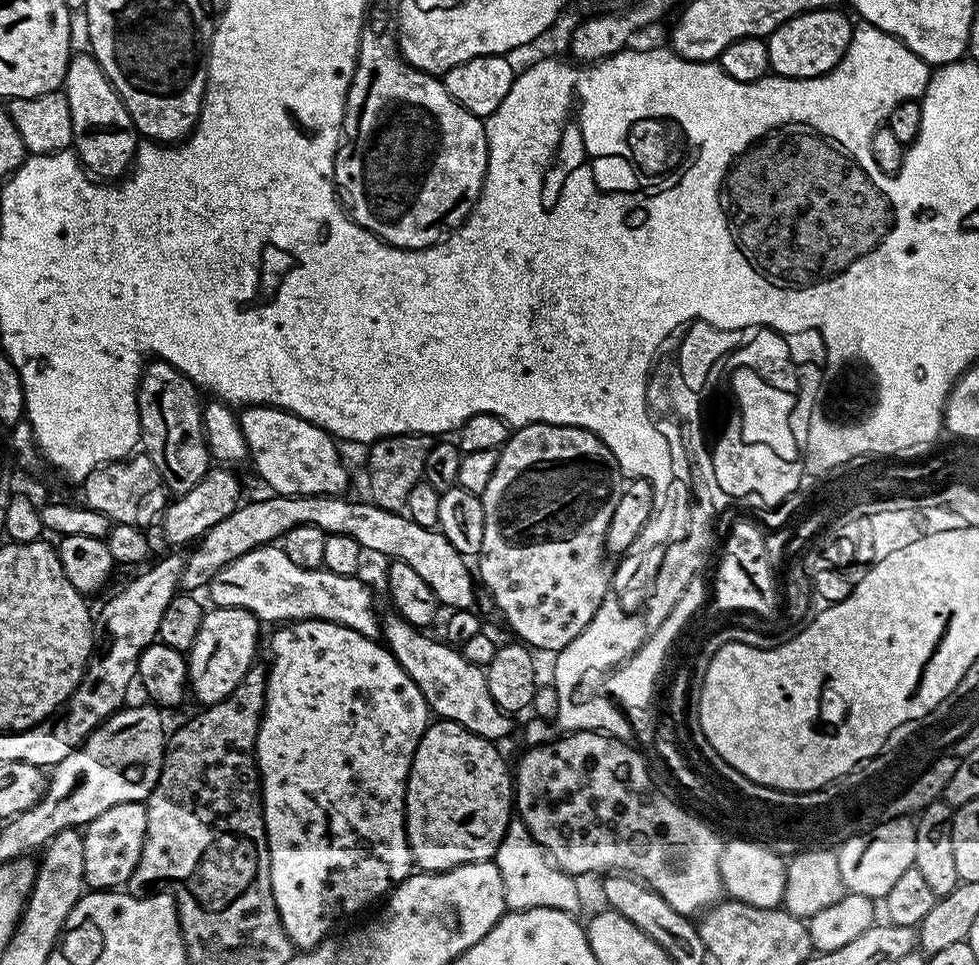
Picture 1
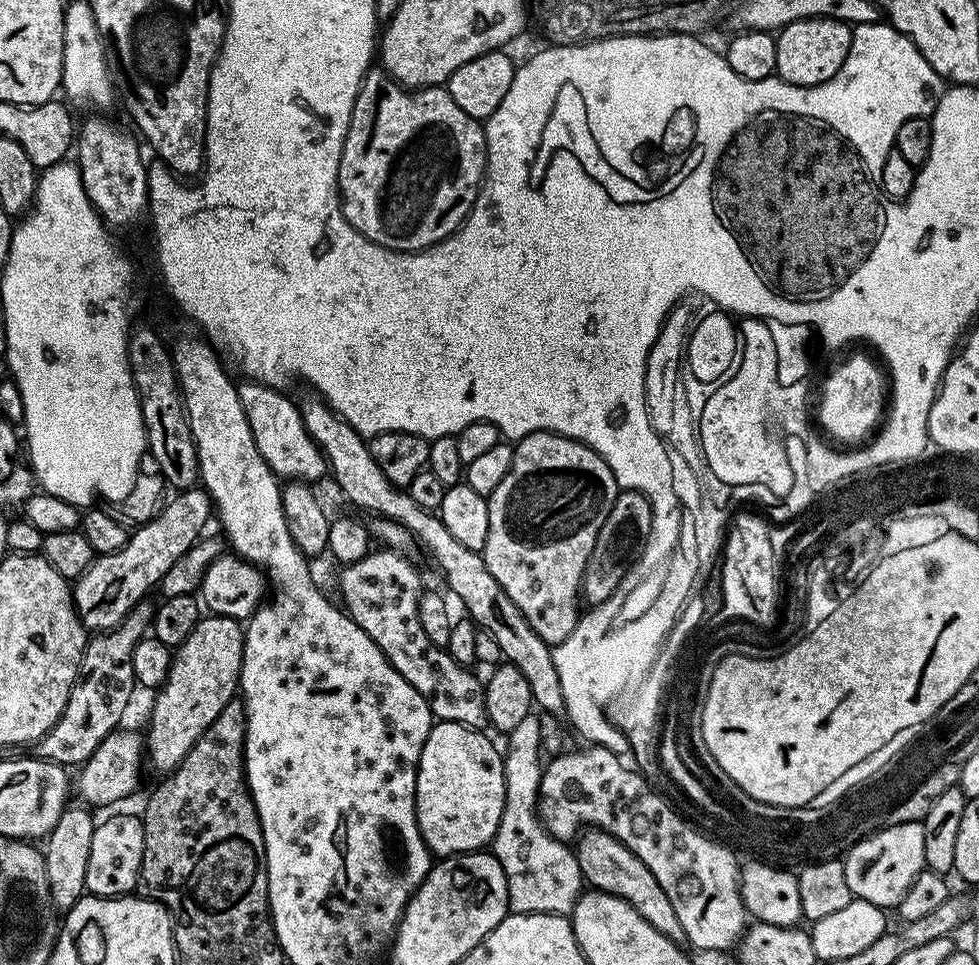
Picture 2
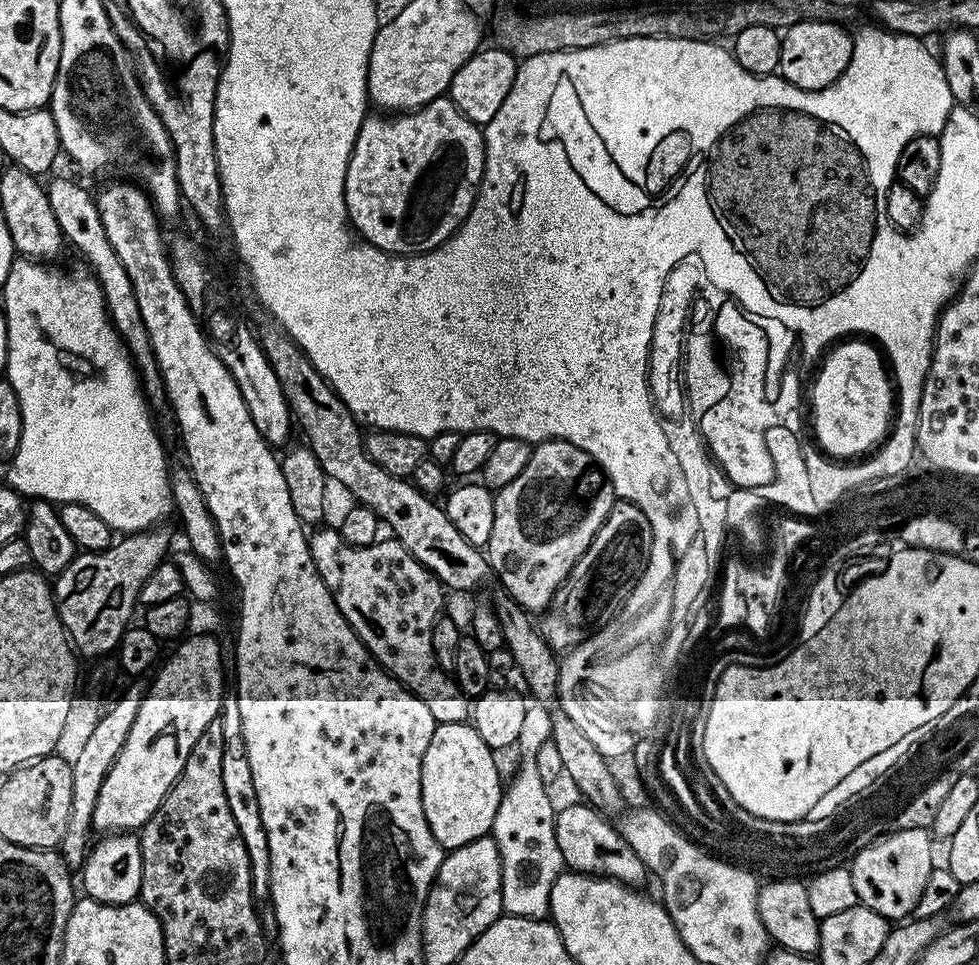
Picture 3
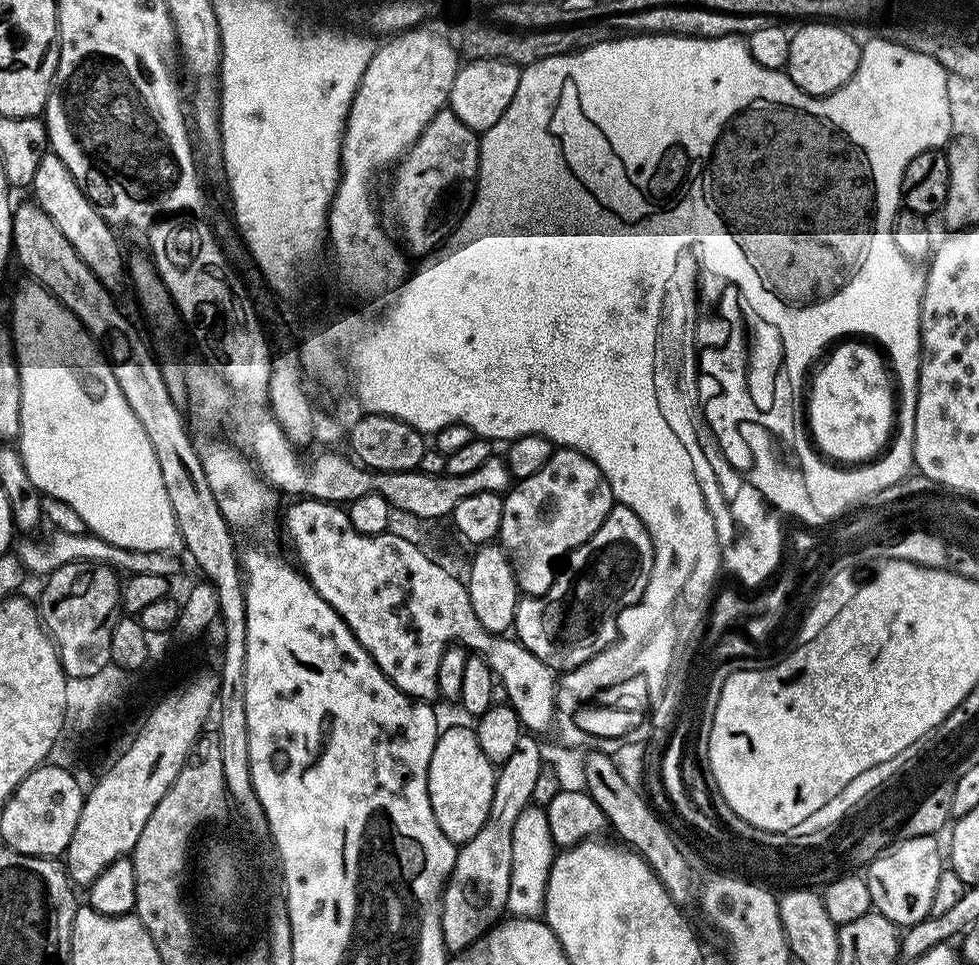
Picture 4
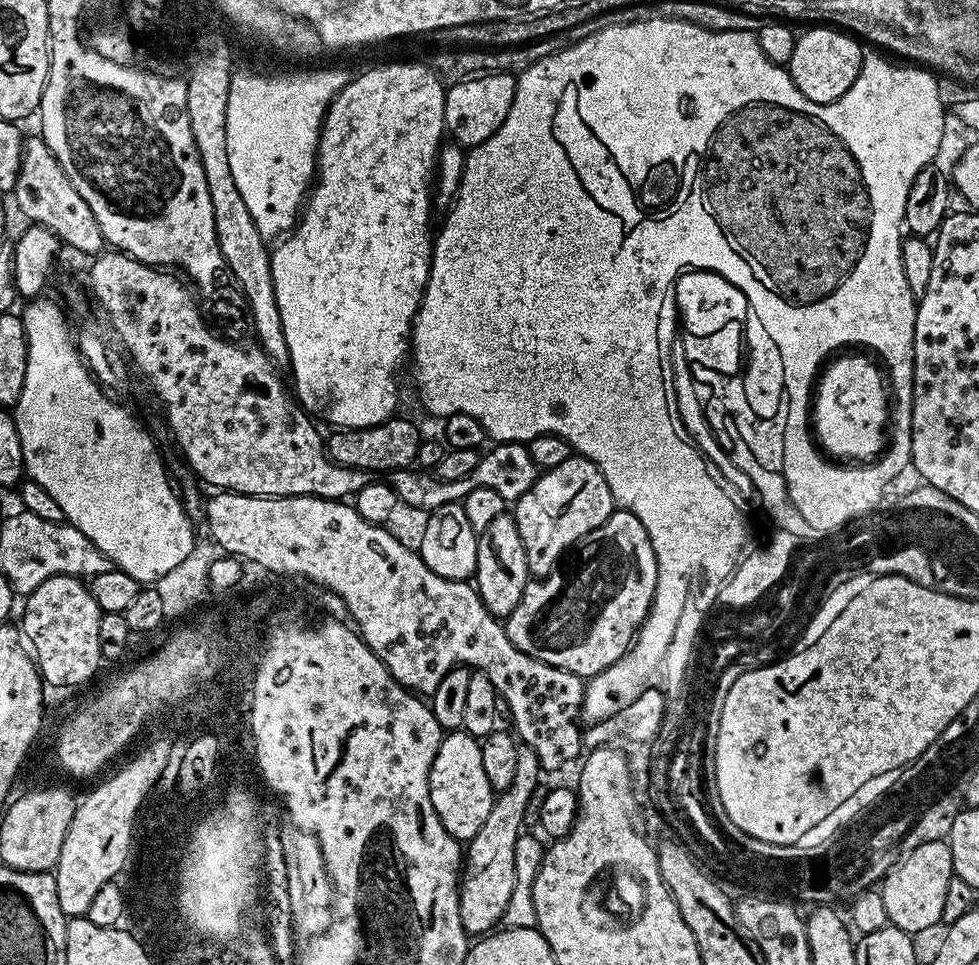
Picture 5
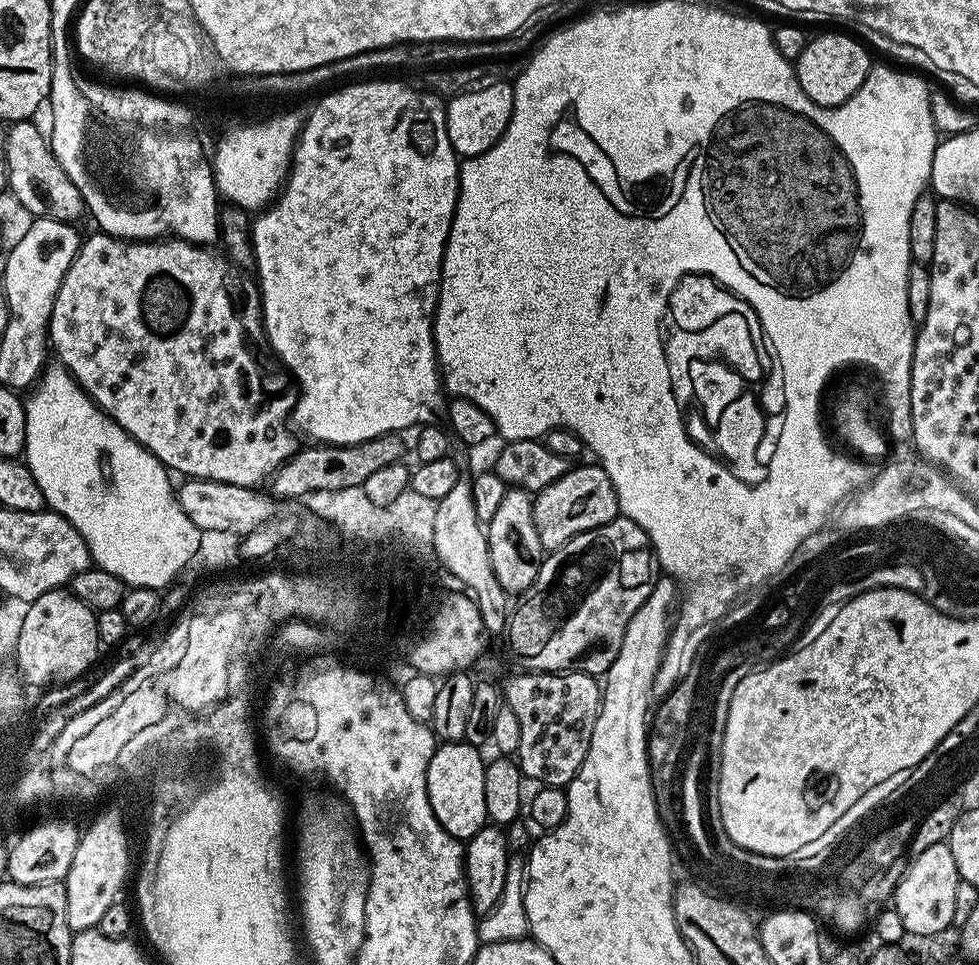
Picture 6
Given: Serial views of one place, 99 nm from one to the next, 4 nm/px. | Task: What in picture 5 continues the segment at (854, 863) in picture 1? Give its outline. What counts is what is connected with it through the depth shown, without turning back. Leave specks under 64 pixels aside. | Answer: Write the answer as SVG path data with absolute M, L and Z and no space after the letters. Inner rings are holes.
M945 841L928 842L905 855L895 868L888 871L878 891L886 906L888 923L909 934L924 932L942 921L942 906L946 902L946 886L953 878L952 852Z

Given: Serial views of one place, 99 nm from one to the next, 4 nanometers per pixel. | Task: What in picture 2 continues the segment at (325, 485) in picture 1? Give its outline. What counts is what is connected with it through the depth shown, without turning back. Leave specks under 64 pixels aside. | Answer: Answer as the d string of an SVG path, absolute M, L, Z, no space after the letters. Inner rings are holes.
M244 382L239 385L242 410L246 410L246 422L250 422L250 434L254 434L254 446L258 446L258 454L270 466L277 478L284 482L317 482L326 476L324 456L315 442L310 438L306 426L300 417L300 409L281 389L267 388L264 384Z

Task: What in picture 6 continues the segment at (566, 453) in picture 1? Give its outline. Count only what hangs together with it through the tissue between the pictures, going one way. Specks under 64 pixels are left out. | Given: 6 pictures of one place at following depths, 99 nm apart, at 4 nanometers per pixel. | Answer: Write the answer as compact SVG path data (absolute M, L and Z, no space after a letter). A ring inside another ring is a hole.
M592 464L586 465L585 468L569 467L567 474L558 478L558 482L546 486L546 490L535 493L532 501L534 526L538 530L538 538L544 549L560 548L579 532L615 520L620 512L620 503L610 478L603 468Z

